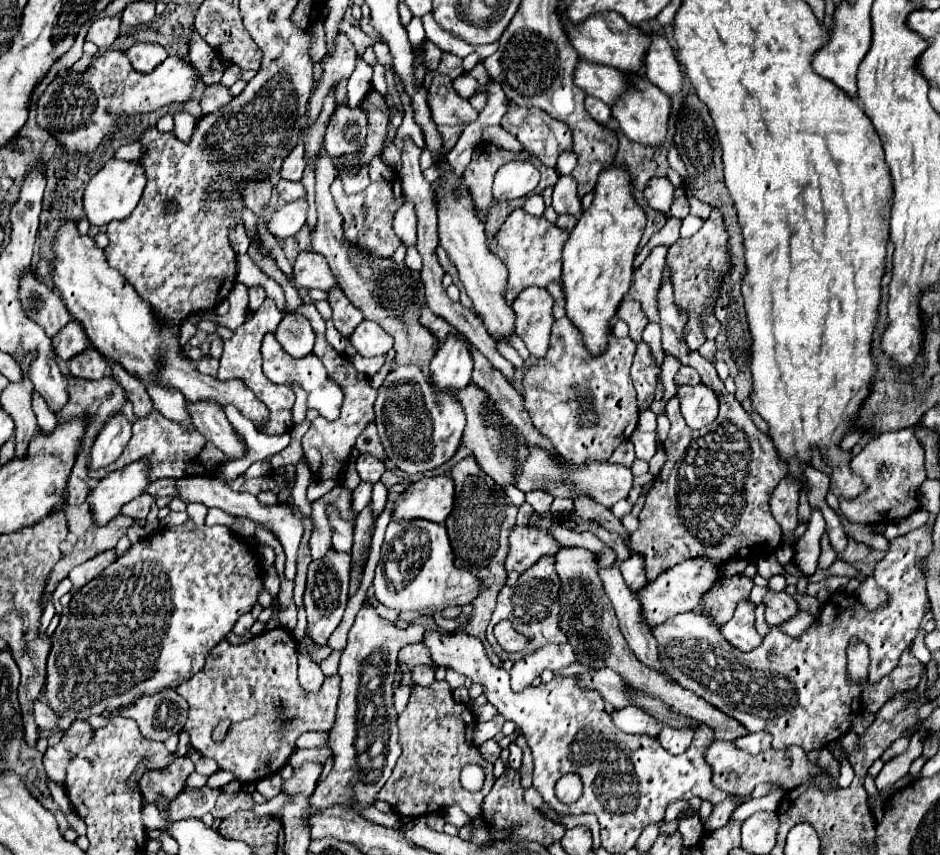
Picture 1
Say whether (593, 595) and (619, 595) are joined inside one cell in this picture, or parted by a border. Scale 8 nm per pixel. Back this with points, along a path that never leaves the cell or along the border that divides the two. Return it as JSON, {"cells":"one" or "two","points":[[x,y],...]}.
{"cells":"two","points":[[597,568],[601,579],[601,586],[604,588],[605,596],[608,596],[612,602],[613,612],[616,612],[619,623]]}

